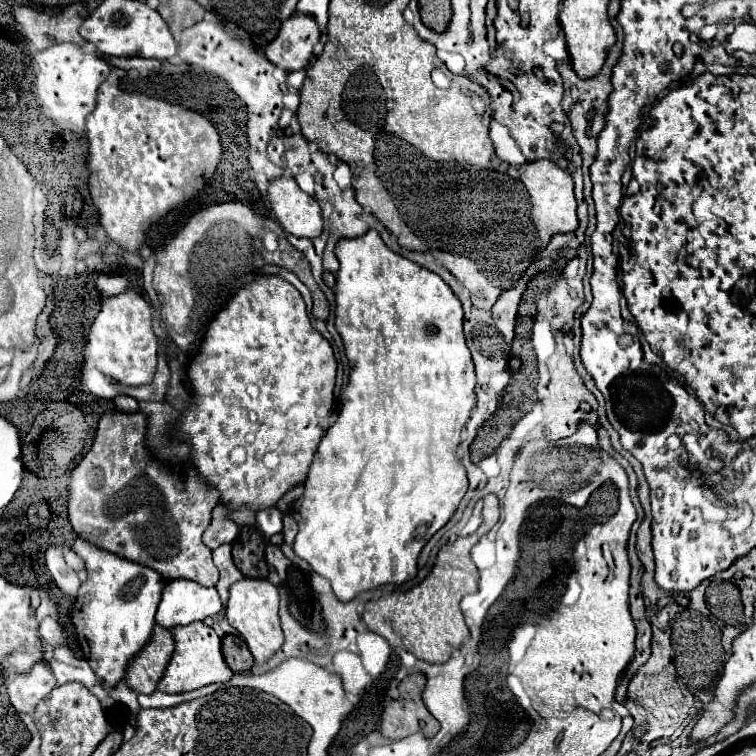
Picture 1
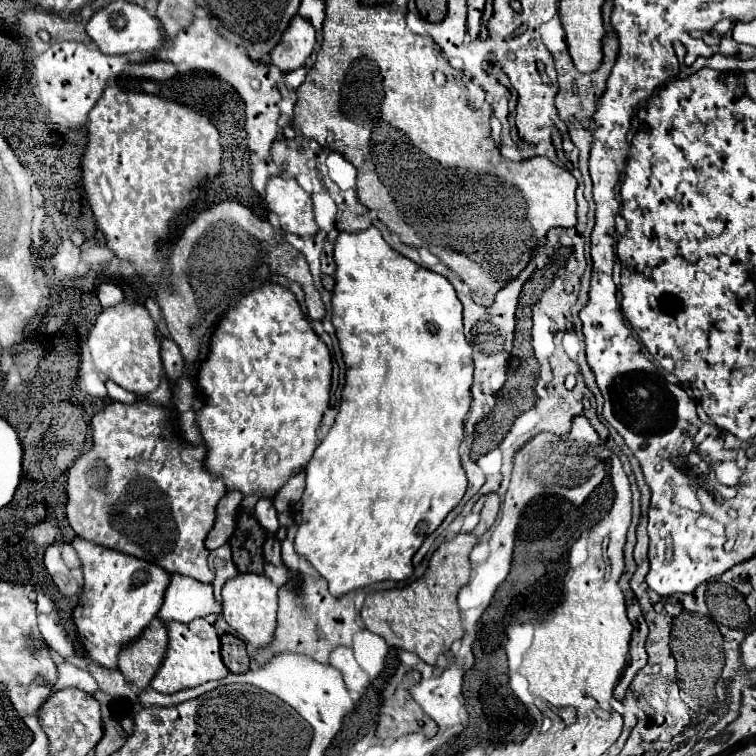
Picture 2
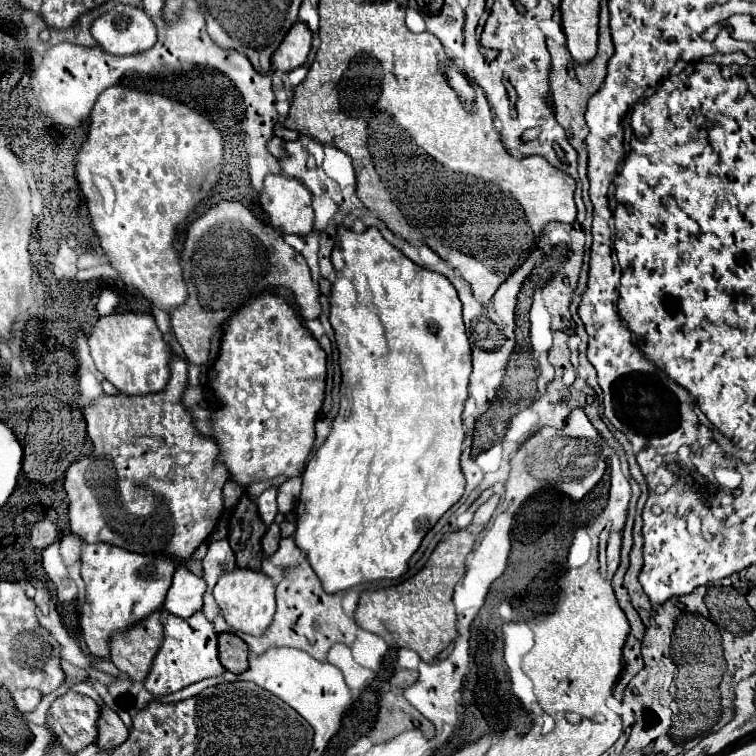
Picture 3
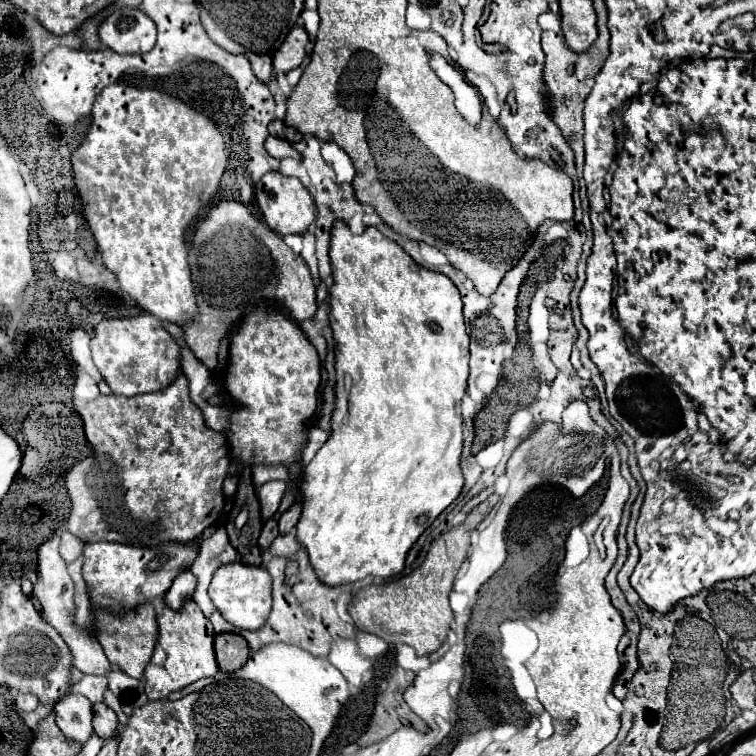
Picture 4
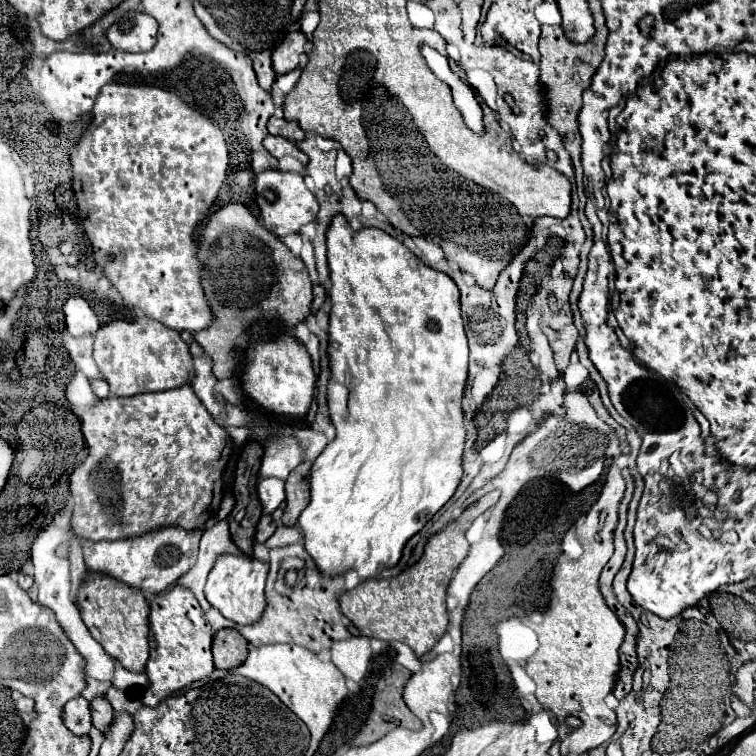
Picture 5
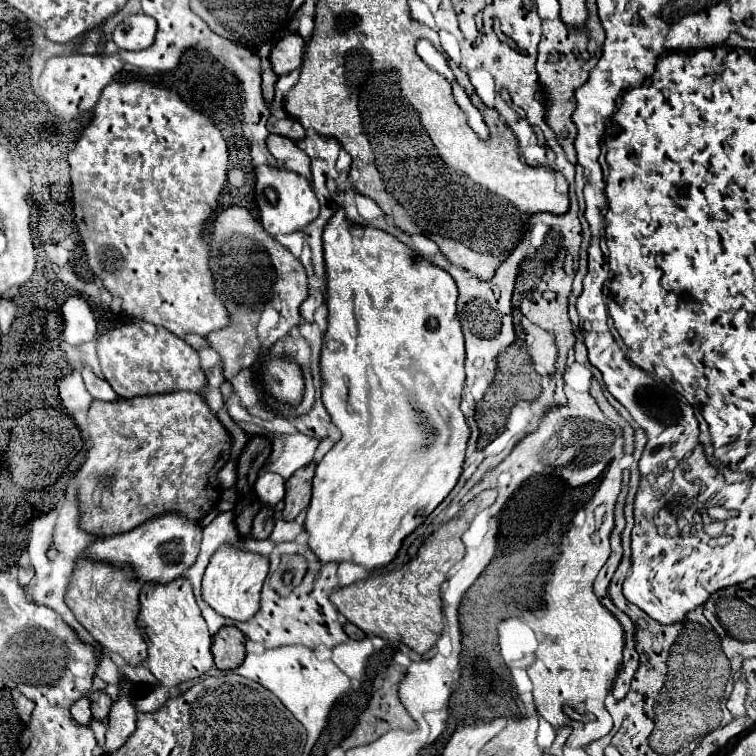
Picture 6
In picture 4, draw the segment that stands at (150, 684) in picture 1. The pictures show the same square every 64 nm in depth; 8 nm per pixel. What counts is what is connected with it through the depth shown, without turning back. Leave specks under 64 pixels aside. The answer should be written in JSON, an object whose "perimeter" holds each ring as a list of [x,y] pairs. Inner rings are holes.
{"perimeter":[[[142,604],[140,608],[136,608],[134,612],[128,612],[124,618],[120,616],[112,616],[112,612],[106,610],[98,610],[98,614],[94,614],[96,624],[102,626],[98,628],[98,642],[104,648],[104,654],[108,656],[110,664],[120,668],[122,672],[126,672],[132,678],[142,678],[146,664],[152,658],[152,650],[158,638],[158,622],[156,622],[156,612],[152,604]]]}

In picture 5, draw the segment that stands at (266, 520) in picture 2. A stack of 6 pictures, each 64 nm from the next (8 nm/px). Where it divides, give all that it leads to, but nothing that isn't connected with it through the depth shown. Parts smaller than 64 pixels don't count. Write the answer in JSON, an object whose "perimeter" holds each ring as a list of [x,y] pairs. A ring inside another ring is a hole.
{"perimeter":[[[262,478],[258,480],[258,498],[262,502],[262,512],[272,514],[284,500],[284,482],[278,478]]]}

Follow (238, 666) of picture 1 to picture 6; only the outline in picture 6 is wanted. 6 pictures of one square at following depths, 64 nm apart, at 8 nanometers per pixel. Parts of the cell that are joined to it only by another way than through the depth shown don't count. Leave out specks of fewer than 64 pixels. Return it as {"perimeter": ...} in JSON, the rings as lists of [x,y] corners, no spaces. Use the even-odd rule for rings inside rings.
{"perimeter":[[[224,626],[214,634],[212,656],[218,670],[234,670],[246,658],[246,638],[236,626]]]}

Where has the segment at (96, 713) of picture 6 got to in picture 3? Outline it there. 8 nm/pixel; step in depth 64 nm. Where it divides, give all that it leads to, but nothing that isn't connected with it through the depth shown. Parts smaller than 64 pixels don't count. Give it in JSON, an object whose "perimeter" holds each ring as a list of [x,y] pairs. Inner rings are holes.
{"perimeter":[[[102,708],[98,720],[98,740],[96,740],[98,748],[104,752],[112,752],[126,740],[126,736],[128,728],[120,720],[120,716],[110,708]]]}

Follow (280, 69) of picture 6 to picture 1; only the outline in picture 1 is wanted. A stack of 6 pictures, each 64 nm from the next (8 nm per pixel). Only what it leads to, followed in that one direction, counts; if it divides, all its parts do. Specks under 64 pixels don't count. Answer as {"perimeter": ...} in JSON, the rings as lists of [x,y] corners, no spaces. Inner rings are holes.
{"perimeter":[[[294,12],[290,20],[282,22],[278,36],[266,46],[266,56],[272,64],[292,72],[306,68],[314,46],[320,40],[318,24],[312,16]]]}

